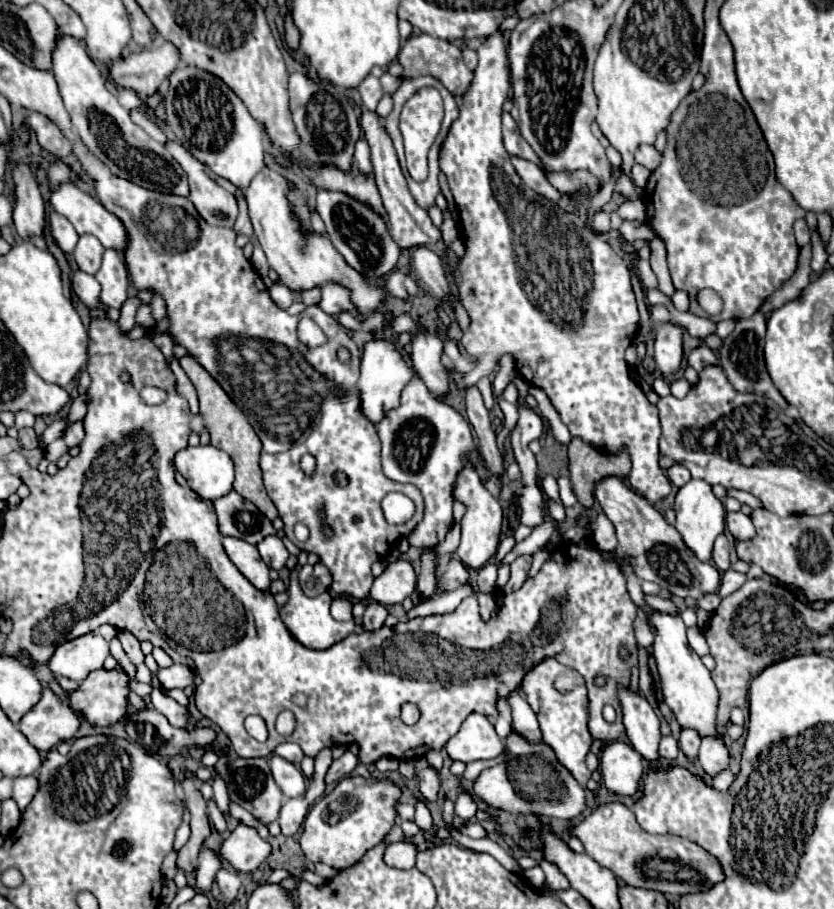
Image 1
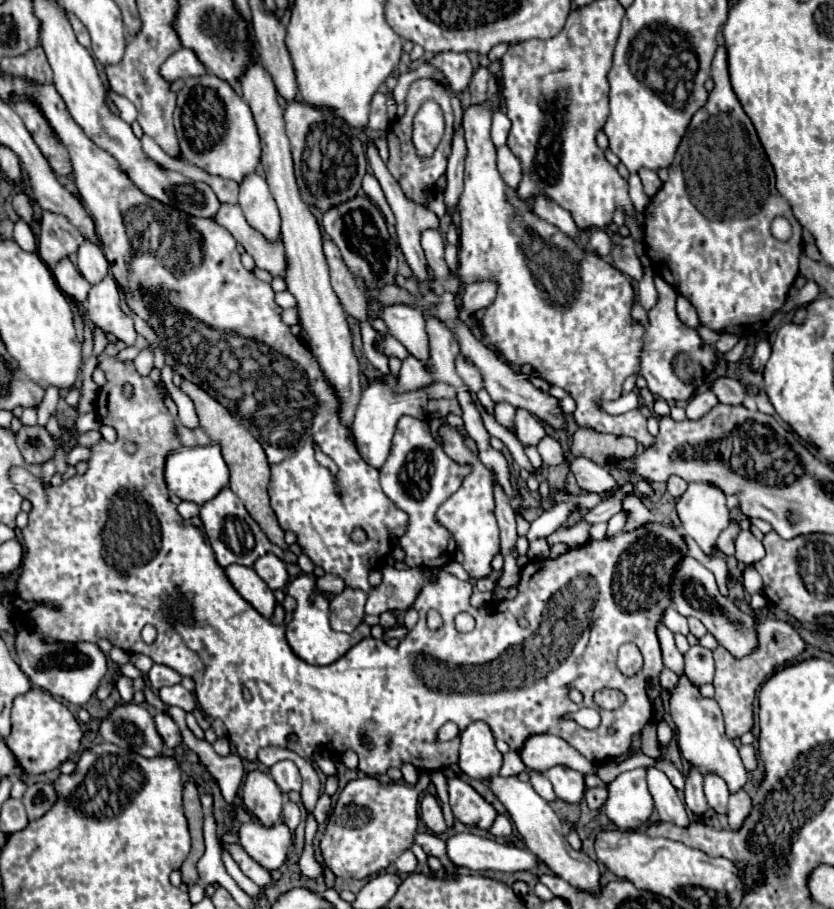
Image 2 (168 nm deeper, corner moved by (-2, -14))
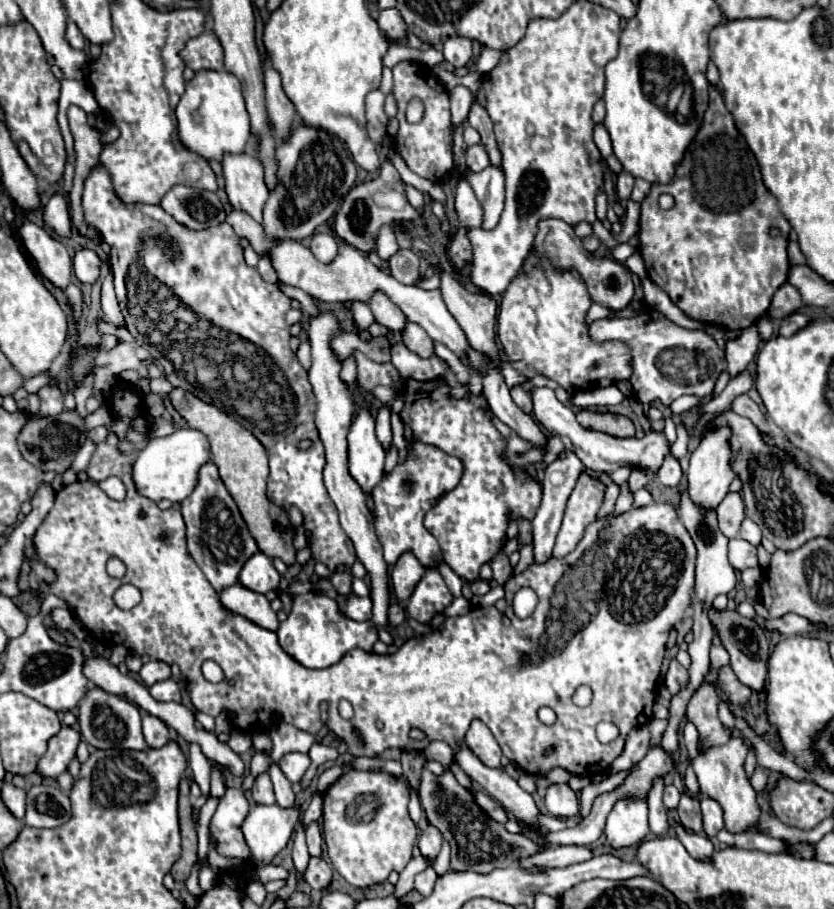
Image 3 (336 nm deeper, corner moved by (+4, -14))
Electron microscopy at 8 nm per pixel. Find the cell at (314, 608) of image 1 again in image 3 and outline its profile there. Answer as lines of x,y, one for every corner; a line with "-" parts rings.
306,592
306,594
294,596
292,612
288,614
284,622
280,622
280,628
278,628
280,646
306,668
328,668
354,648
372,652
372,646
376,640
378,640
378,632
370,620
356,622
342,616
336,606
336,600
320,592

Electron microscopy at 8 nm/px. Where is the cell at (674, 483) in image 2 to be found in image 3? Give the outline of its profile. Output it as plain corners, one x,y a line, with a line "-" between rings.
666,456
666,460
662,462
660,470
658,470
658,482
662,486
678,486
680,478
682,478
682,470
680,470
680,462
672,456

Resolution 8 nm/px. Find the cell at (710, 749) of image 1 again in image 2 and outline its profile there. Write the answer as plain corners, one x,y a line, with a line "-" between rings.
708,772
704,776
704,794
708,804
720,812
726,814
726,802
728,802
728,786
724,784
724,780
720,780
720,776
716,776
714,772

